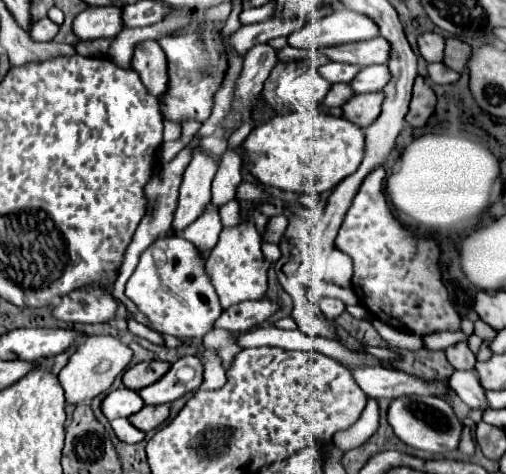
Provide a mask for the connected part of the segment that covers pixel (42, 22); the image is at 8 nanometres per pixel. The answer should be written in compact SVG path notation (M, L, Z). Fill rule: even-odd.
M49 17L39 19L39 21L31 27L31 37L33 37L35 41L51 41L57 33L59 33L59 25L53 23Z

